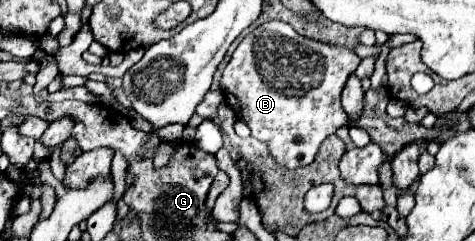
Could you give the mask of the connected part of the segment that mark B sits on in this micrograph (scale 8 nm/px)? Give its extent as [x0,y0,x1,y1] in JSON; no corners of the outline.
[221,22,361,168]

